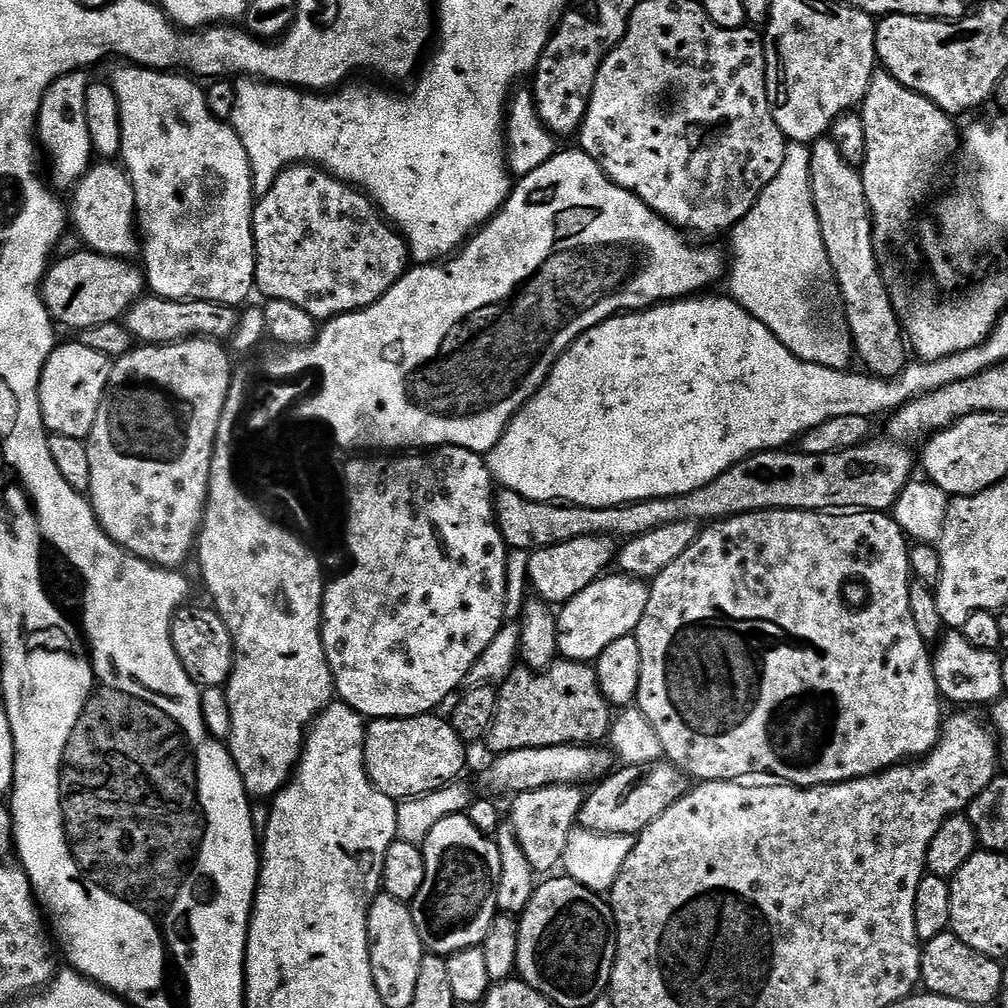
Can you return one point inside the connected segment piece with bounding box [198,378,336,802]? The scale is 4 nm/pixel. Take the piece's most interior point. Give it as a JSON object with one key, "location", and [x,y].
{"location":[265,582]}

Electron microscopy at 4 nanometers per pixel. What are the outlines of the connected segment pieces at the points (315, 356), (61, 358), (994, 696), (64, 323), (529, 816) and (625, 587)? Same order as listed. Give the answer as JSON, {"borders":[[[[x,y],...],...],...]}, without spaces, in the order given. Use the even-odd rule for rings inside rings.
{"borders":[[[[564,150],[557,151],[556,155],[551,156],[545,164],[538,166],[538,170],[534,170],[528,176],[519,177],[518,183],[513,187],[512,191],[509,192],[508,200],[505,202],[504,207],[501,208],[487,224],[473,232],[467,243],[465,243],[451,258],[434,264],[421,264],[419,266],[409,267],[408,271],[400,277],[400,281],[382,298],[378,298],[378,302],[374,302],[370,307],[361,310],[361,312],[348,312],[345,316],[332,317],[331,320],[327,321],[327,323],[317,331],[315,340],[313,340],[308,347],[284,350],[281,351],[282,354],[280,357],[270,359],[272,372],[296,372],[299,368],[308,368],[308,364],[316,364],[316,368],[324,368],[324,376],[327,378],[328,384],[324,384],[324,396],[320,396],[320,404],[316,404],[318,414],[319,416],[324,416],[324,420],[320,420],[320,424],[308,424],[308,428],[312,428],[312,432],[316,432],[316,436],[312,436],[312,440],[316,440],[316,444],[332,444],[334,458],[340,462],[347,461],[355,448],[364,448],[360,450],[435,450],[437,448],[465,448],[471,452],[487,454],[491,452],[492,447],[500,441],[502,434],[506,430],[506,426],[515,418],[518,409],[544,385],[548,377],[548,371],[556,365],[560,355],[562,355],[584,332],[589,332],[594,326],[598,326],[602,321],[610,319],[611,316],[638,312],[670,300],[683,300],[685,298],[695,297],[697,294],[711,289],[708,288],[711,284],[716,284],[719,280],[721,283],[721,281],[725,279],[726,256],[723,251],[720,253],[716,248],[691,248],[691,246],[684,241],[686,236],[681,229],[675,228],[674,225],[663,220],[658,213],[654,210],[650,210],[650,206],[646,206],[646,202],[639,200],[630,190],[626,190],[622,186],[615,184],[598,166],[598,162],[594,162],[594,158],[590,158],[582,150],[575,151],[576,152],[564,152]],[[336,448],[342,449],[337,456]]],[[[79,342],[57,346],[40,371],[40,409],[45,429],[58,436],[87,441],[111,373],[109,357],[98,354],[98,350]]],[[[948,630],[940,637],[934,648],[932,669],[938,682],[938,690],[945,701],[952,706],[968,706],[964,704],[985,704],[991,706],[1005,695],[1006,686],[1002,682],[1002,666],[1005,661],[999,651],[978,650],[978,646],[970,646],[966,642],[963,631]]],[[[81,250],[72,257],[57,259],[44,274],[42,295],[46,310],[61,329],[83,330],[90,326],[102,326],[102,322],[120,320],[127,313],[129,306],[146,292],[145,273],[137,265],[136,268],[127,259],[104,256],[91,250]]],[[[571,784],[547,785],[542,789],[518,792],[511,797],[510,826],[533,872],[543,874],[551,868],[561,867],[566,854],[566,842],[570,842],[570,834],[580,815],[580,807],[584,805],[585,793],[579,791],[579,787]]],[[[605,574],[595,580],[586,590],[574,594],[559,609],[558,653],[566,660],[594,662],[618,638],[626,638],[635,633],[642,614],[646,614],[649,585],[643,579],[623,574]]]]}

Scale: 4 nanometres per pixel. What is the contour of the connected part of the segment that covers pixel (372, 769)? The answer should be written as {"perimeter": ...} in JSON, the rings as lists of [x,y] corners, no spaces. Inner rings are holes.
{"perimeter":[[[440,714],[411,716],[401,720],[372,720],[364,729],[364,768],[374,787],[382,790],[382,794],[386,794],[391,800],[397,802],[413,800],[461,779],[464,748],[465,741],[458,738],[451,723],[445,717],[443,720]]]}

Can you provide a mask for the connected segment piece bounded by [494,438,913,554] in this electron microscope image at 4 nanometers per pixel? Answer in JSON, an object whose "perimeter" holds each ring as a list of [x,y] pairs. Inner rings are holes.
{"perimeter":[[[869,439],[850,450],[821,456],[805,456],[799,450],[756,452],[726,470],[709,484],[681,496],[663,496],[657,500],[640,500],[636,504],[619,504],[613,508],[587,508],[577,504],[538,502],[522,498],[508,488],[495,493],[496,524],[509,549],[531,554],[537,548],[558,546],[570,538],[644,536],[655,528],[665,528],[679,520],[719,522],[745,512],[826,512],[829,510],[863,510],[888,512],[895,509],[902,490],[913,479],[912,456],[896,444]]]}

